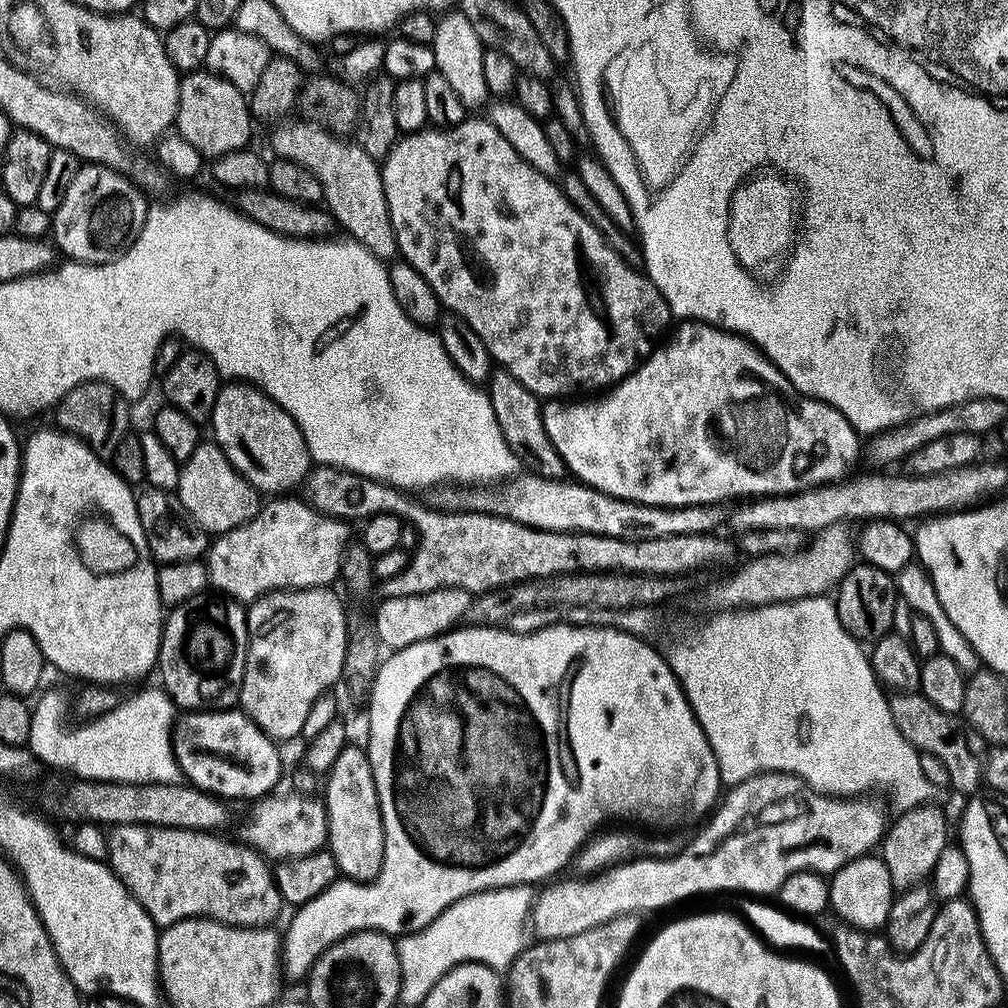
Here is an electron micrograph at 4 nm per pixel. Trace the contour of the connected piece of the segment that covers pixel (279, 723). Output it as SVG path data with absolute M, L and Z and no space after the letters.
M325 586L323 588L281 588L275 592L266 592L258 599L251 601L247 605L248 614L248 653L246 654L246 666L244 667L244 677L240 687L239 707L250 719L253 720L264 732L275 742L282 740L297 739L300 736L302 726L306 726L306 714L310 714L310 706L319 696L325 695L329 691L331 684L339 685L344 674L344 655L346 654L346 642L348 641L348 617L346 607L340 601L341 593L335 592L335 587Z

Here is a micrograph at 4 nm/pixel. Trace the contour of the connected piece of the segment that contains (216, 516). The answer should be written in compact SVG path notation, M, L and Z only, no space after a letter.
M202 442L190 454L188 460L180 465L180 477L175 494L186 506L190 518L202 526L202 530L209 534L229 532L254 518L262 507L261 493L246 479L222 454L220 447L214 442Z

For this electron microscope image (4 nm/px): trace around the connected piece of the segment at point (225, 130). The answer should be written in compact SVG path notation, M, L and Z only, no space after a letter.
M207 70L189 72L179 77L180 89L176 103L175 131L205 158L230 154L230 150L249 147L254 117L248 106L248 96L230 86L226 78Z

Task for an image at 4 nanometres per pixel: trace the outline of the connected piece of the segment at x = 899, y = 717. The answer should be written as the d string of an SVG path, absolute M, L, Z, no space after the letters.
M917 691L894 692L888 696L890 718L894 718L894 726L898 726L898 734L915 746L917 752L934 754L950 770L950 785L960 792L972 794L981 787L984 778L984 758L986 742L976 733L971 724L959 715L951 716L946 710L938 710L934 702Z

